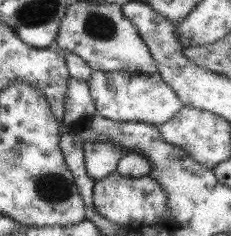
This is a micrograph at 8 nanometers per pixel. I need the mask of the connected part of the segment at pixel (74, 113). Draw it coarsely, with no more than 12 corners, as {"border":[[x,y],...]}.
{"border":[[70,77],[63,122],[72,126],[97,113],[89,84]]}

